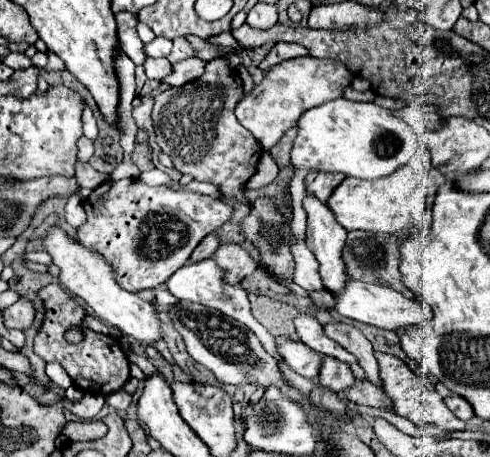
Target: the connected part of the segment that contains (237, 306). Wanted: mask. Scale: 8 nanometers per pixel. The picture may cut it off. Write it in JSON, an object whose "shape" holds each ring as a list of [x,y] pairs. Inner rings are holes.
{"shape":[[[204,259],[204,261],[198,261],[198,263],[188,263],[188,265],[184,265],[182,269],[178,269],[178,271],[168,279],[168,291],[170,291],[172,295],[176,295],[178,299],[182,299],[182,301],[202,303],[202,305],[206,305],[206,307],[220,309],[224,315],[228,315],[228,317],[232,317],[232,319],[236,319],[236,321],[248,325],[248,327],[258,335],[258,339],[264,343],[266,351],[278,359],[282,375],[284,375],[286,379],[290,379],[294,387],[298,387],[298,389],[302,389],[304,393],[308,393],[312,387],[318,386],[317,381],[308,381],[308,379],[300,377],[300,375],[294,373],[290,367],[284,365],[282,357],[274,351],[274,337],[272,337],[272,335],[270,335],[270,333],[268,333],[268,331],[266,331],[266,329],[252,317],[252,313],[250,313],[248,293],[246,293],[242,287],[230,287],[228,283],[224,283],[224,271],[222,271],[222,267],[218,267],[218,263],[214,263],[214,259]]]}

